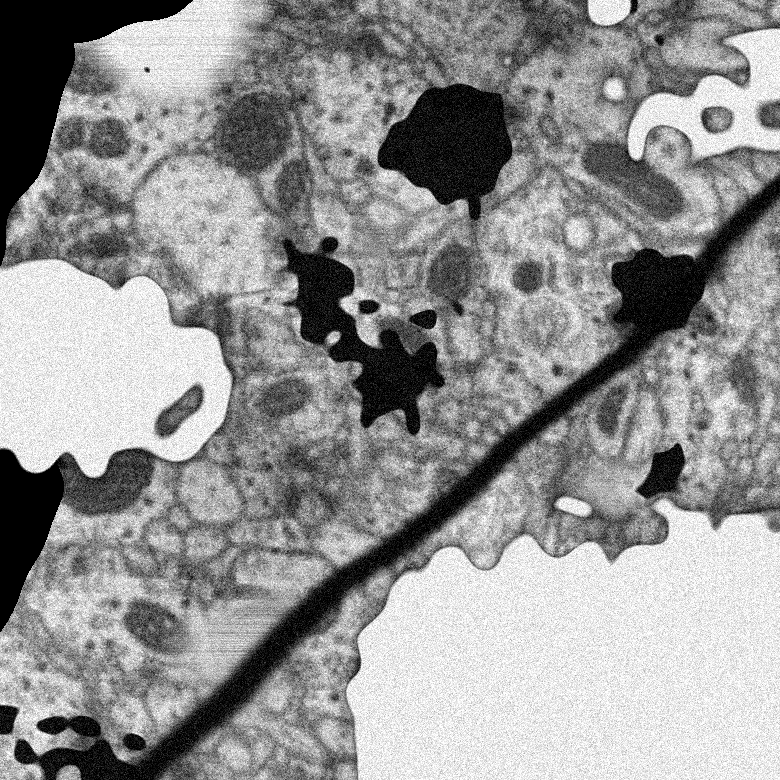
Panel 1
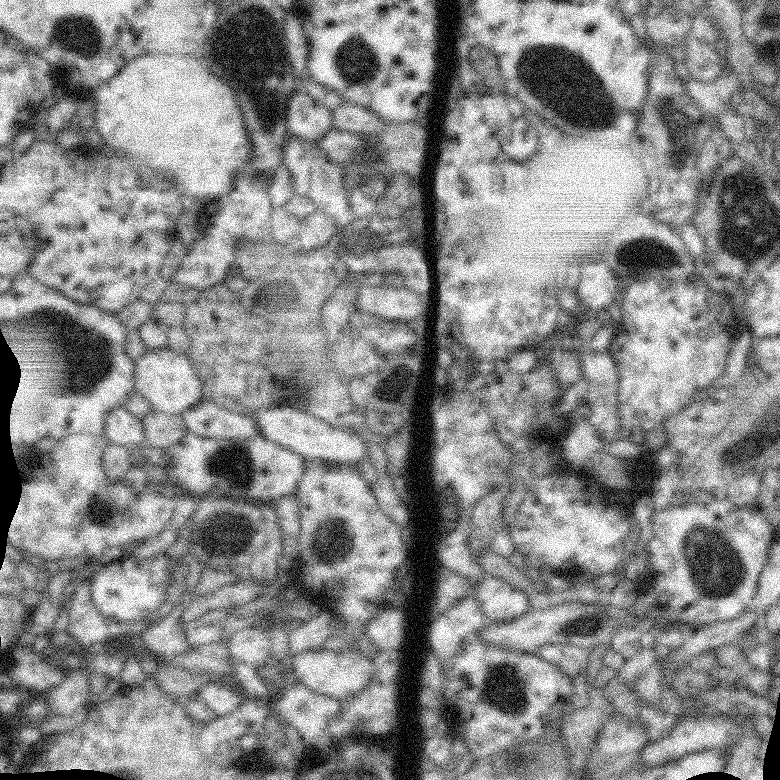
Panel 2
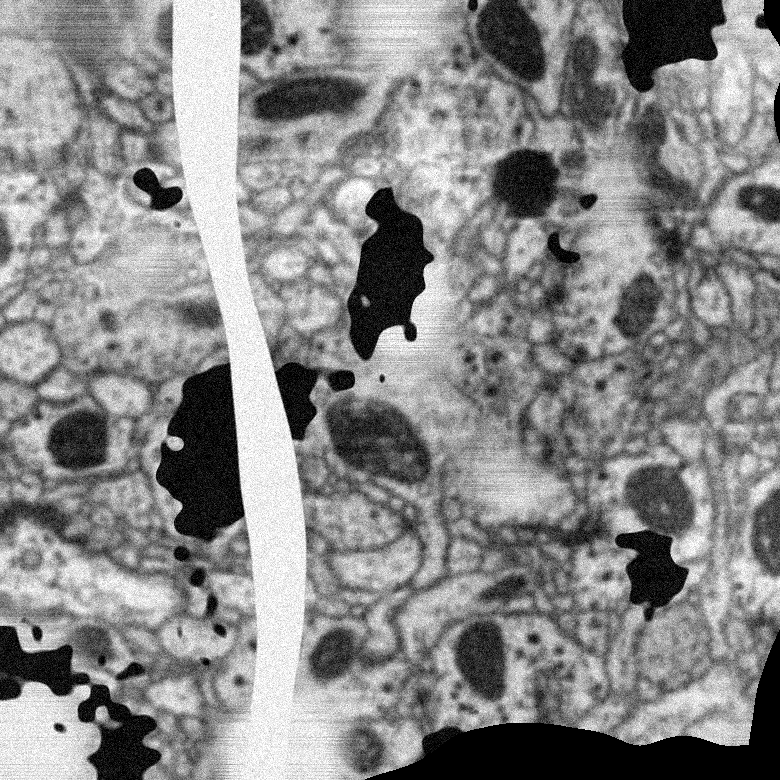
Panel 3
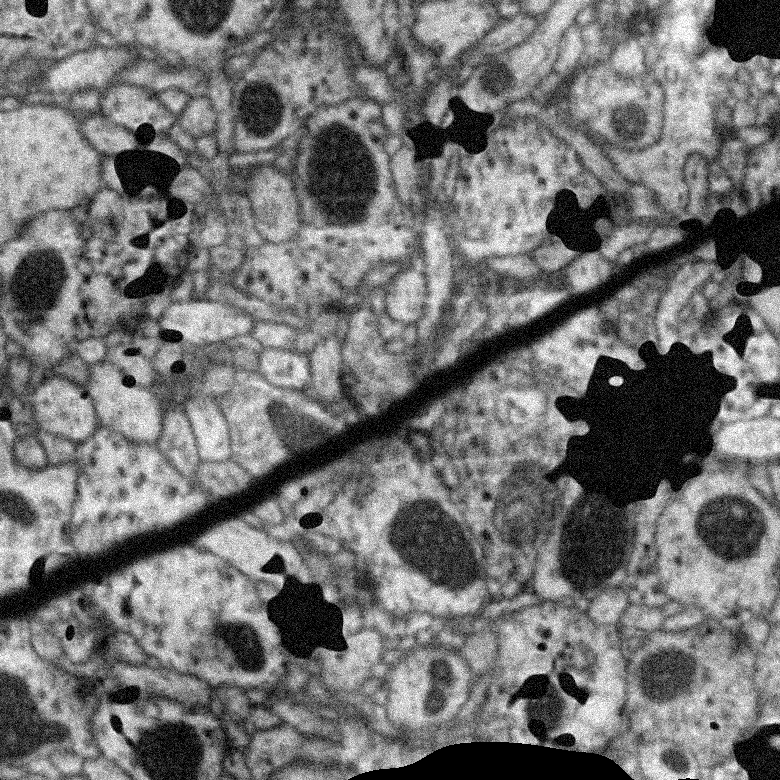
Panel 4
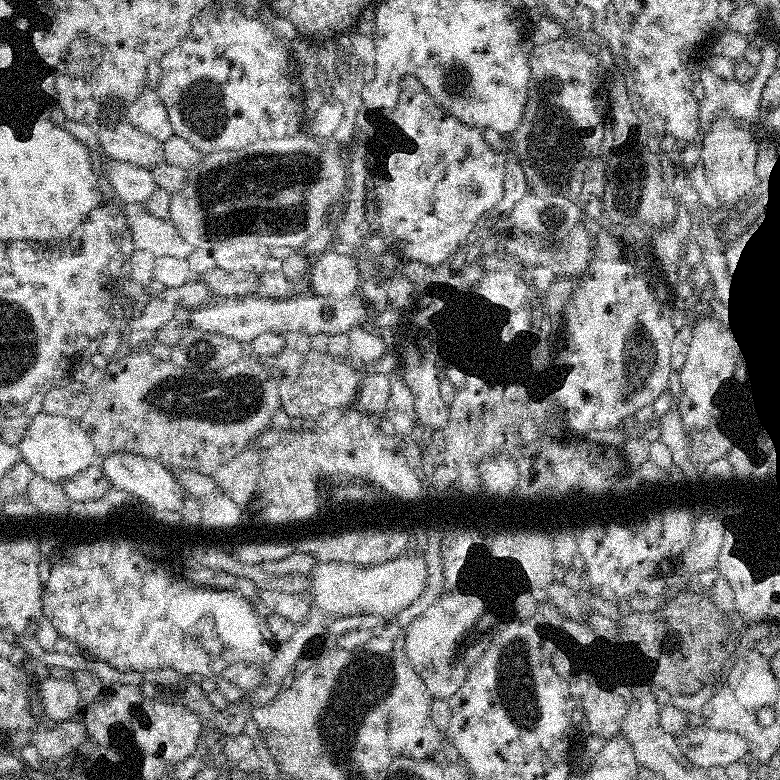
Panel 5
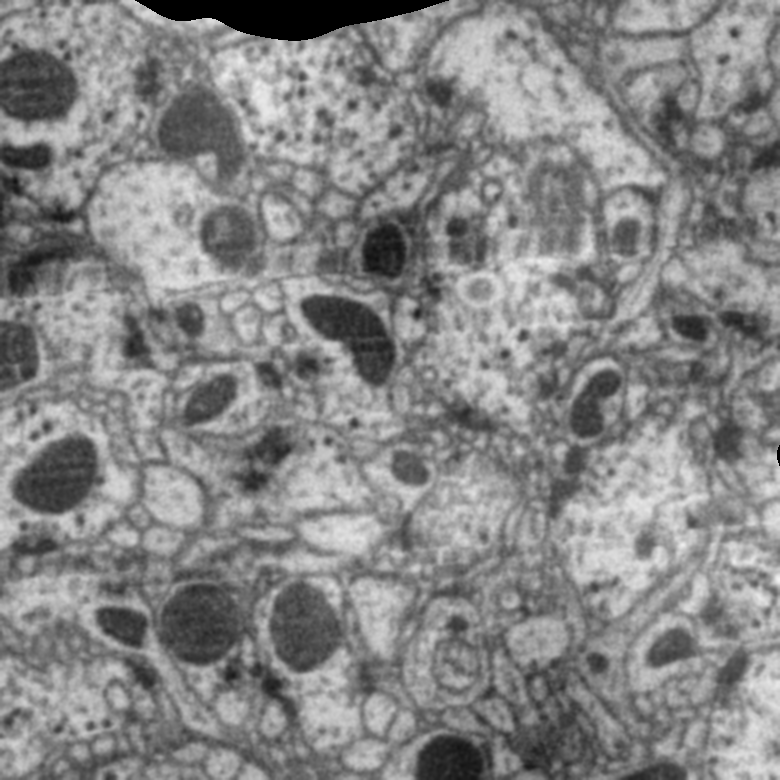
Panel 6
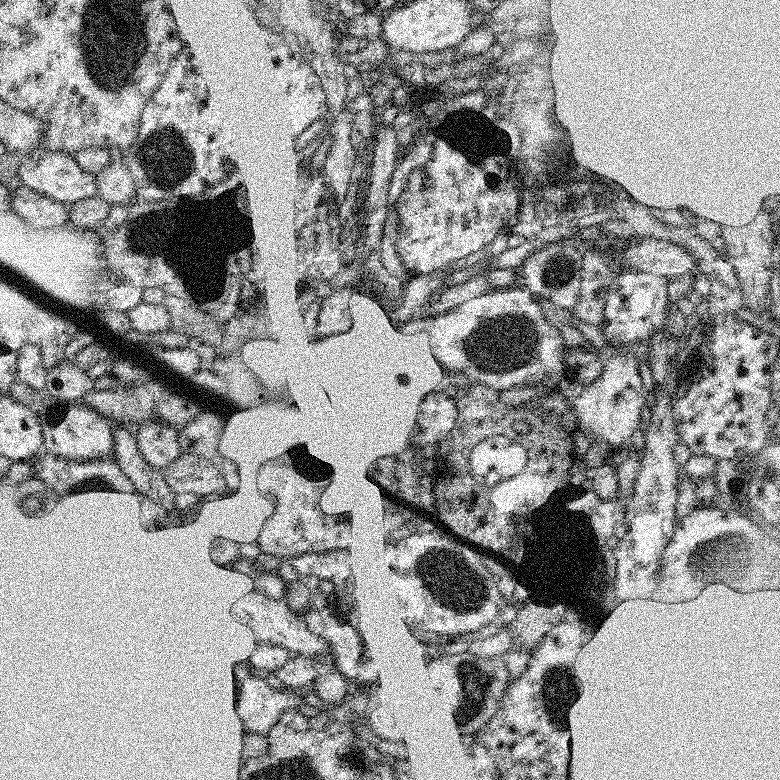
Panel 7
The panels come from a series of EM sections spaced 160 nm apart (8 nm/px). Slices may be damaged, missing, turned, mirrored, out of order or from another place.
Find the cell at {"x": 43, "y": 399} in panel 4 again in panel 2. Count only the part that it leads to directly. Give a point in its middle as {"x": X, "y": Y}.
{"x": 167, "y": 379}

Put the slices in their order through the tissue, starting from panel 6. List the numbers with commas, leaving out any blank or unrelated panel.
6, 1, 2, 3, 5, 7, 4

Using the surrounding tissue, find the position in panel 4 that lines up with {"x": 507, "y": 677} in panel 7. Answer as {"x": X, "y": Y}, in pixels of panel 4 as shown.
{"x": 487, "y": 667}

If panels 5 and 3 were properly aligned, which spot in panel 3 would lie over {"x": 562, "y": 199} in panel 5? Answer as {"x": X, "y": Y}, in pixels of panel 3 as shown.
{"x": 580, "y": 152}

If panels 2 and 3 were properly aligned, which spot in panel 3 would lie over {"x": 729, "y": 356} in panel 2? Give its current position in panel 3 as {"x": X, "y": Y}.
{"x": 670, "y": 299}

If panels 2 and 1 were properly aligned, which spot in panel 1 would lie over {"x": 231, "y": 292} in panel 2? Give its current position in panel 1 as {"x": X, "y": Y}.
{"x": 256, "y": 392}

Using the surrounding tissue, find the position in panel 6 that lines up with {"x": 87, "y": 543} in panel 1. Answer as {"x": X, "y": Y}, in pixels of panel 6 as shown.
{"x": 38, "y": 545}

